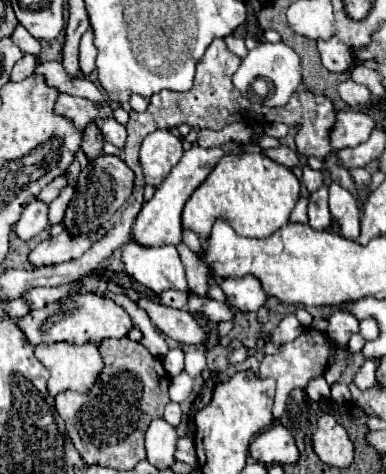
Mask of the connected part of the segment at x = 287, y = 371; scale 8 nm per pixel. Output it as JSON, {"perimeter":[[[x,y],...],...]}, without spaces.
{"perimeter":[[[307,328],[303,330],[293,342],[283,344],[281,350],[273,356],[265,356],[259,368],[261,378],[273,378],[277,382],[277,392],[275,392],[275,404],[273,404],[273,416],[279,420],[285,414],[287,408],[287,398],[291,394],[291,390],[295,388],[307,388],[307,384],[317,378],[323,376],[325,368],[329,366],[329,358],[333,356],[335,346],[331,344],[331,340],[325,336],[325,332],[317,332],[315,328]]]}

